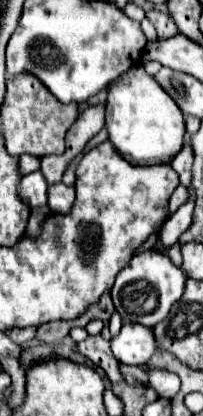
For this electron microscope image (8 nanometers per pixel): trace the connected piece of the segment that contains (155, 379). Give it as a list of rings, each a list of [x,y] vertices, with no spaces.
[[[144,364],[144,370],[148,370],[148,386],[156,390],[160,398],[174,398],[180,388],[180,378],[168,370],[156,370],[152,366]]]

